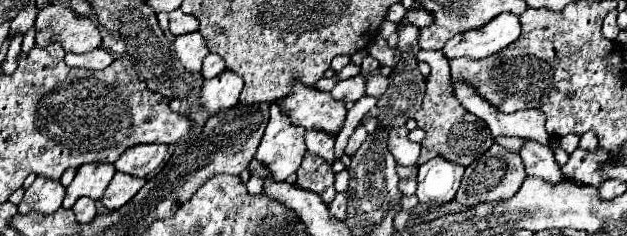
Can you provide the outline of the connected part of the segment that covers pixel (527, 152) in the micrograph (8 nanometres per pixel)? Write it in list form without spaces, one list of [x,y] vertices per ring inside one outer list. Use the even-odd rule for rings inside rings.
[[[528,141],[522,147],[520,157],[524,161],[528,177],[540,177],[544,181],[550,181],[552,185],[566,181],[566,177],[562,177],[560,165],[554,161],[554,151],[550,147],[544,147],[536,141]]]

